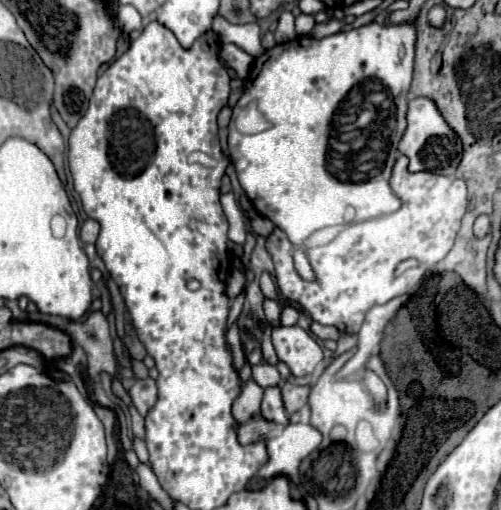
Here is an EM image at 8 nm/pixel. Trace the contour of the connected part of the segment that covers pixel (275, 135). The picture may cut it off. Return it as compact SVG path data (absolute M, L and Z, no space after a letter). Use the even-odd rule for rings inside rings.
M371 22L367 26L361 28L351 28L345 32L337 32L333 36L315 40L309 36L299 36L291 42L285 44L277 44L275 48L267 50L265 54L261 54L259 58L255 58L253 70L251 70L251 78L245 84L245 92L239 98L237 106L233 108L233 118L229 124L229 156L231 162L235 166L237 172L237 180L241 184L241 188L245 190L249 202L253 204L253 208L257 210L257 214L261 214L263 218L269 218L273 222L275 228L283 230L289 238L289 242L293 244L293 262L295 262L295 270L299 272L299 276L303 280L313 280L313 268L307 260L305 254L305 242L307 238L327 226L335 226L335 224L345 224L345 210L353 208L355 216L351 222L365 222L365 220L373 220L385 214L395 212L401 206L401 200L393 194L391 186L389 186L389 178L391 178L391 168L397 160L397 144L405 132L405 112L407 112L407 94L409 94L409 86L411 86L411 74L413 74L413 50L415 50L415 28L413 24L379 24L379 22ZM251 100L257 100L261 114L273 124L273 128L269 128L267 132L259 132L253 136L245 136L241 132L237 132L235 128L235 116L241 112L241 108L245 108Z

